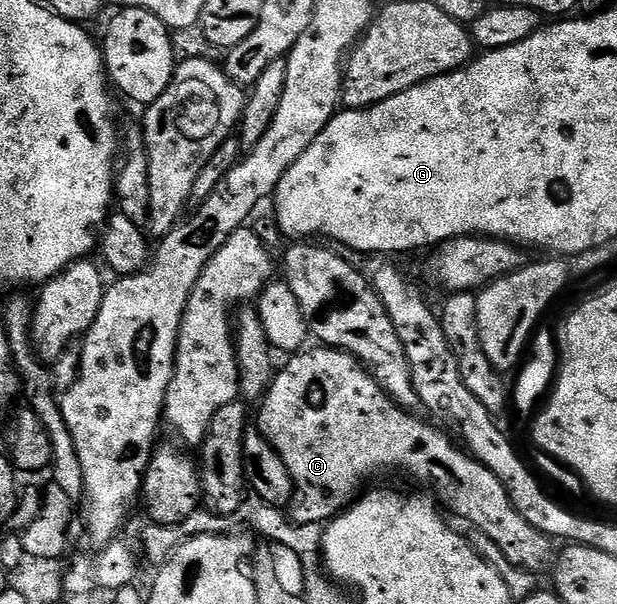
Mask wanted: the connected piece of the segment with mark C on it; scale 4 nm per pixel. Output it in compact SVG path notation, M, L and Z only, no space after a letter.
M315 346L312 352L307 351L308 350L300 350L295 352L294 355L288 359L291 361L288 362L287 369L285 369L284 372L276 371L274 373L271 387L267 389L266 396L262 397L261 403L258 405L260 408L257 430L268 442L270 442L273 446L273 450L277 450L281 462L285 462L285 466L289 470L289 474L295 483L295 498L289 508L289 516L294 523L318 524L320 526L326 525L328 522L334 520L340 512L346 512L347 509L359 499L361 493L364 491L365 485L363 485L363 483L365 483L366 480L371 480L374 476L381 475L382 472L404 472L405 475L412 476L412 478L419 483L416 485L430 490L444 505L447 503L461 519L468 520L473 527L479 528L475 530L478 530L482 535L488 536L488 538L503 552L504 561L506 561L508 565L511 563L513 567L524 568L527 572L543 572L546 568L548 571L548 569L552 567L553 561L557 556L557 548L554 548L556 545L553 543L552 537L545 535L544 532L539 532L533 526L529 526L529 522L525 522L525 518L521 518L521 514L517 514L517 510L513 506L513 502L505 490L505 486L497 478L497 474L493 474L493 470L486 468L480 460L475 459L470 452L464 450L458 443L455 445L441 429L434 428L429 421L422 420L421 417L415 416L419 414L402 408L401 405L399 405L399 403L375 381L375 377L371 375L368 367L357 357L352 356L348 352L343 352L341 349L324 346Z

